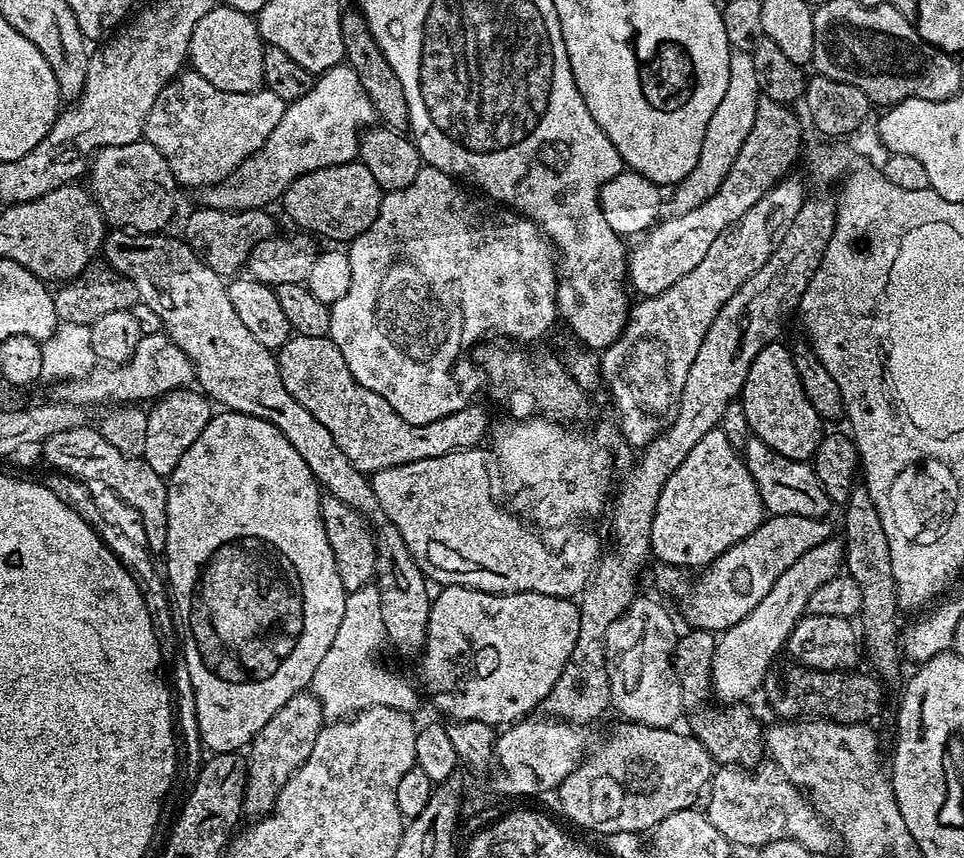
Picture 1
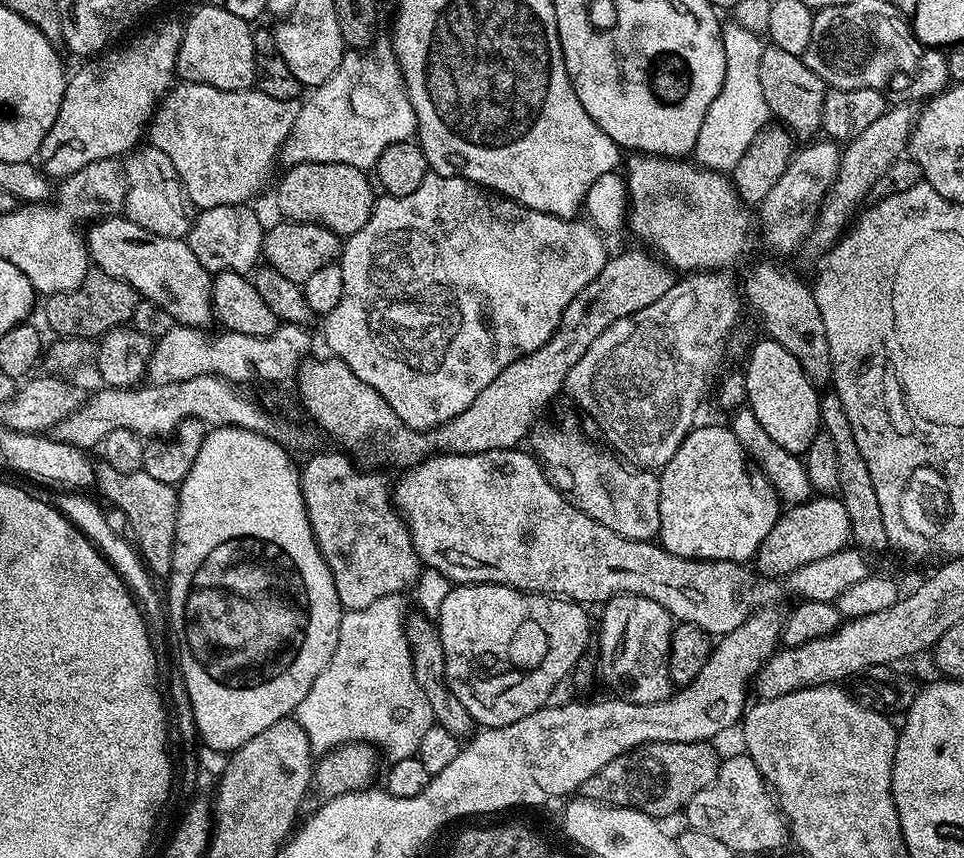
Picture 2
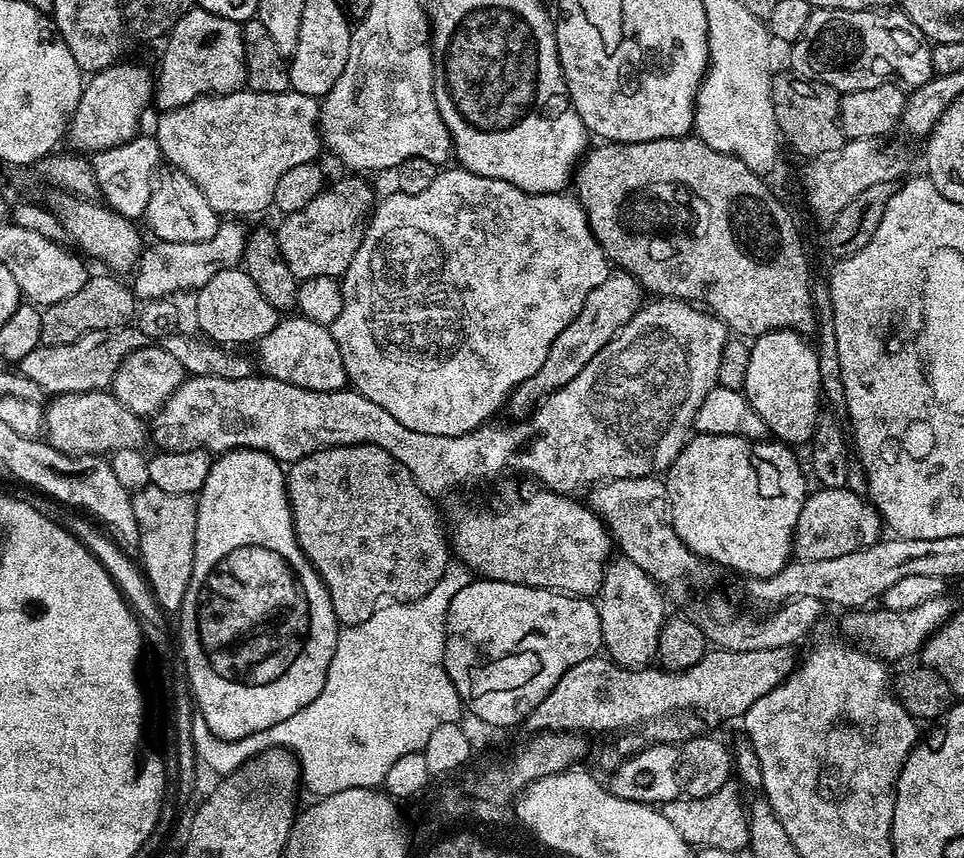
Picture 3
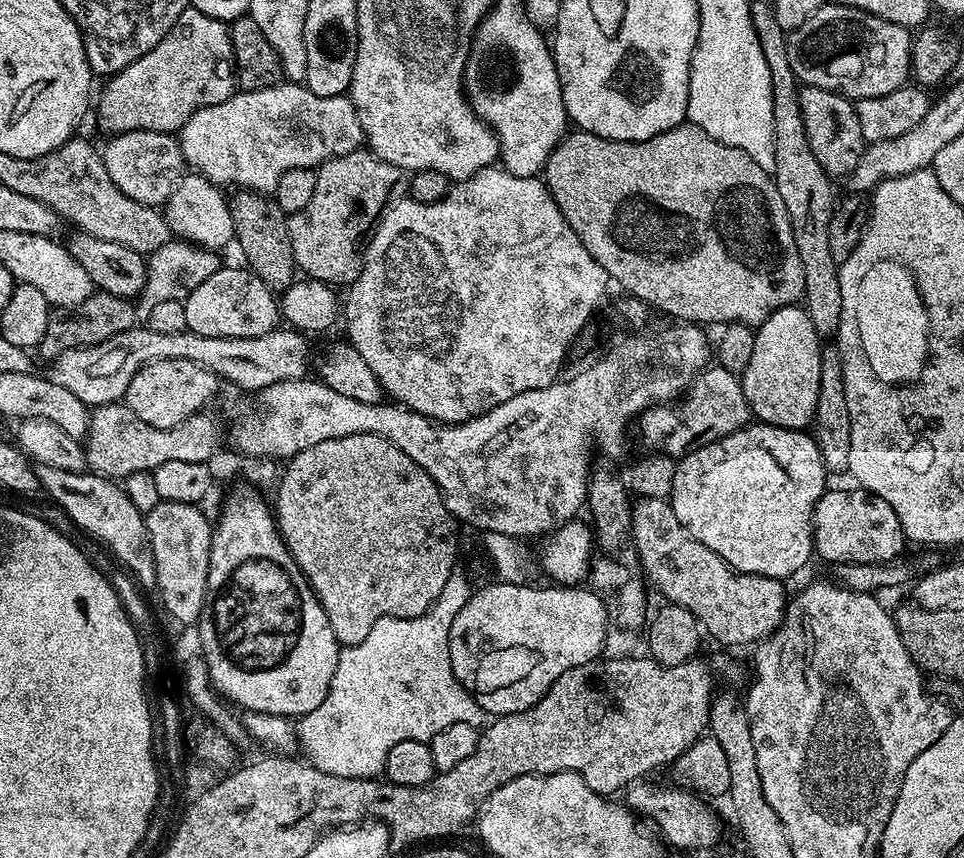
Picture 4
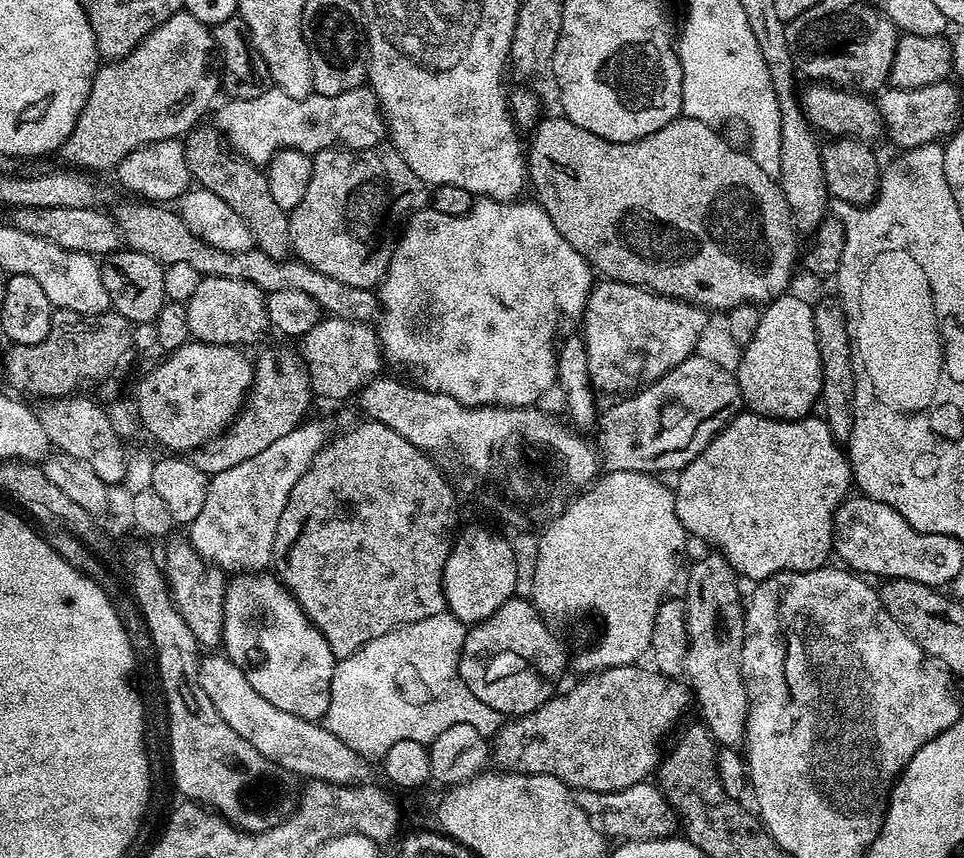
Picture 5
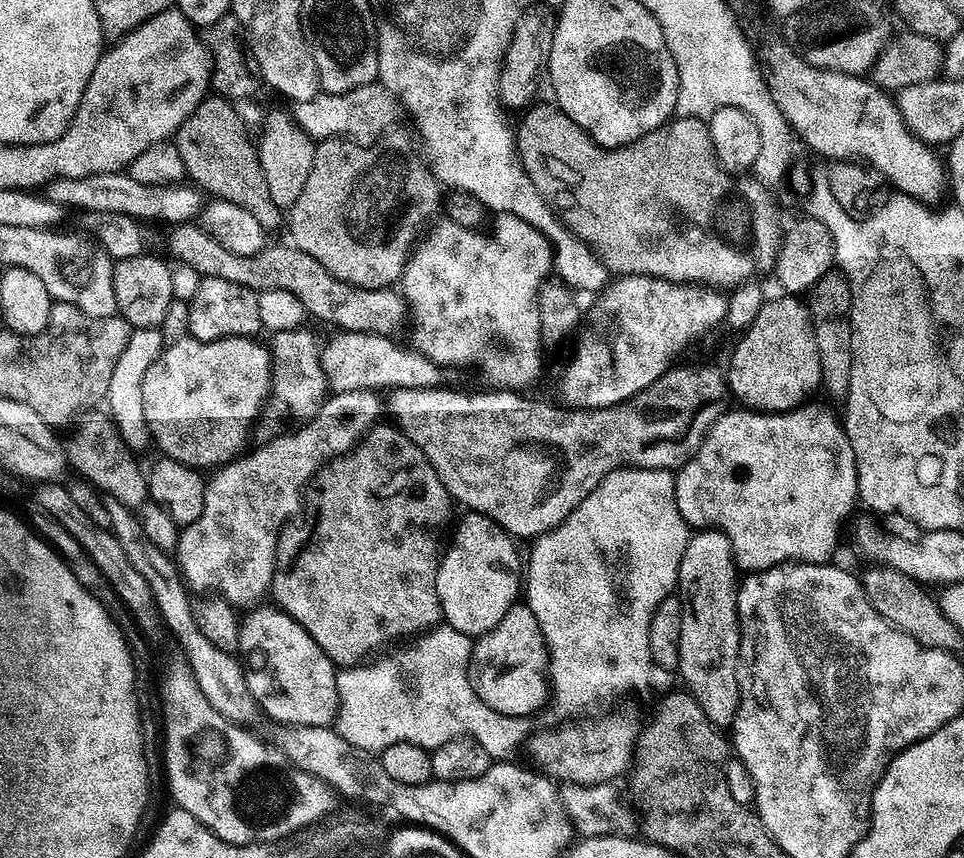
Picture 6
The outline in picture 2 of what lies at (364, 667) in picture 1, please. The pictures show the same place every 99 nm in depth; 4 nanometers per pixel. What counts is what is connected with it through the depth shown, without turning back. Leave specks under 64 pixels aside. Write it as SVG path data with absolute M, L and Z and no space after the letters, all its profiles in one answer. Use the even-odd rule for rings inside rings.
M399 595L378 598L364 610L341 615L338 646L330 662L326 662L326 670L314 678L310 694L298 702L294 713L302 730L306 730L306 738L310 738L313 753L330 752L341 744L384 744L389 761L417 755L417 746L434 721L430 702L426 702L426 694L414 678L400 599ZM404 712L408 715L405 728ZM404 740L412 740L412 744L404 748Z

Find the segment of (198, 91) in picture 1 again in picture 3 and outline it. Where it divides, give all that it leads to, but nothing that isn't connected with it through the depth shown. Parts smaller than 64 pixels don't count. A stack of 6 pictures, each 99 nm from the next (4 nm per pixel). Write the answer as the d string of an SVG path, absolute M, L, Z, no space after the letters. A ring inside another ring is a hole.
M241 90L225 96L197 96L188 104L161 111L154 137L161 157L171 167L184 172L186 178L206 194L206 202L210 202L216 213L224 218L244 218L240 216L271 209L274 190L278 190L282 174L294 166L313 163L320 148L322 152L320 106L317 97L291 90L278 94Z

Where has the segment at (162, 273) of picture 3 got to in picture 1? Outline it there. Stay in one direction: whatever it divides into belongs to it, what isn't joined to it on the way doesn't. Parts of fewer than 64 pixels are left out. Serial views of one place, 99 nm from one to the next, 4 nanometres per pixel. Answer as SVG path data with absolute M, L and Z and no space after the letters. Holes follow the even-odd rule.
M203 206L197 209L197 212L189 214L188 221L184 224L183 239L196 251L201 260L208 263L210 270L225 278L235 277L239 273L236 271L239 268L241 271L247 265L250 250L254 250L258 242L270 238L277 231L276 224L272 221L271 211L263 208L241 212L214 210Z

